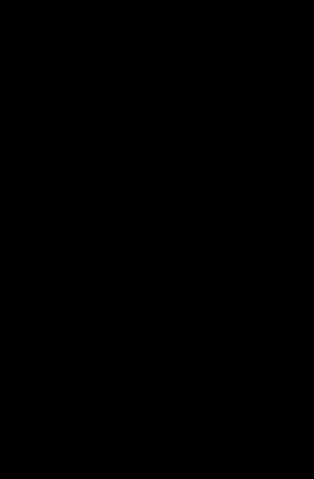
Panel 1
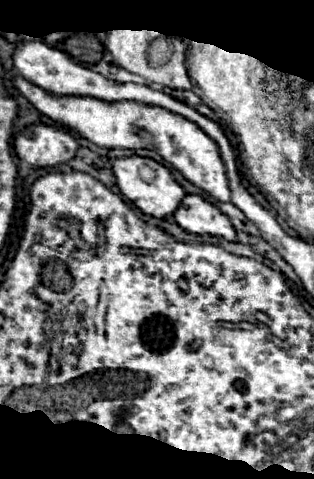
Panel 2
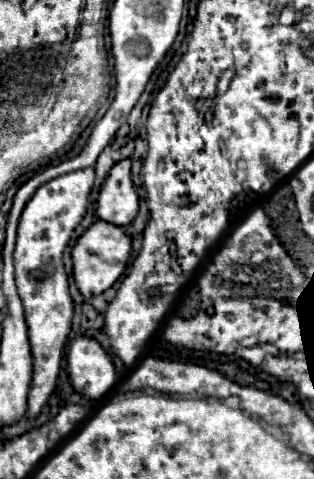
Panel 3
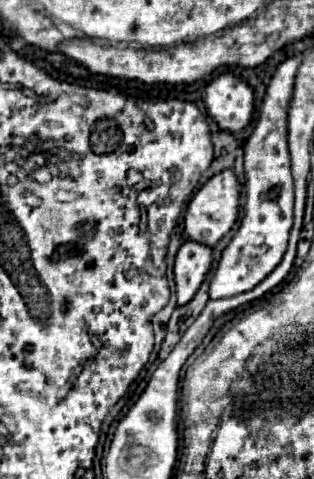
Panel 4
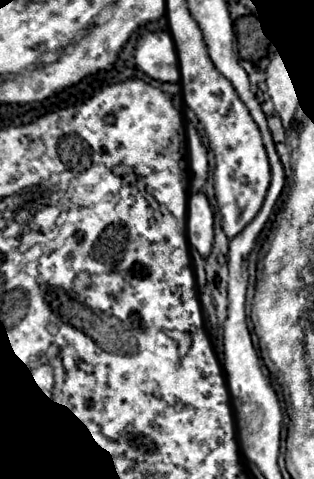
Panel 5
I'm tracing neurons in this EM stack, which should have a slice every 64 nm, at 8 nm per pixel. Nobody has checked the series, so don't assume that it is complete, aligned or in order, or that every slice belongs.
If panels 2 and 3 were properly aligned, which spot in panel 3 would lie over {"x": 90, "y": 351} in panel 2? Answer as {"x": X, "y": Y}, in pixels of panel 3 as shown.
{"x": 253, "y": 244}

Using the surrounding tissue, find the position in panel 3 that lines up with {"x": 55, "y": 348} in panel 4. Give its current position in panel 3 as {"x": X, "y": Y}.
{"x": 247, "y": 115}

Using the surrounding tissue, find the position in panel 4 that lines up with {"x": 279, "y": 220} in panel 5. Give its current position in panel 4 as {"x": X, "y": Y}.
{"x": 262, "y": 305}

